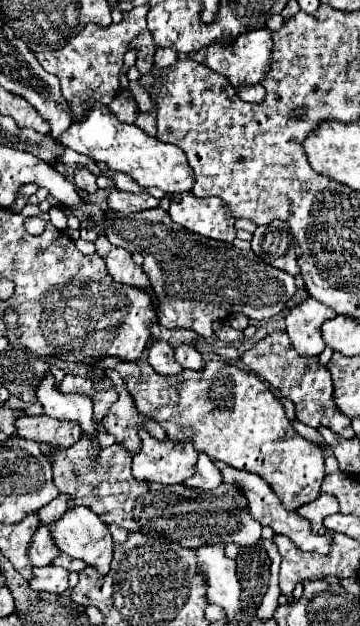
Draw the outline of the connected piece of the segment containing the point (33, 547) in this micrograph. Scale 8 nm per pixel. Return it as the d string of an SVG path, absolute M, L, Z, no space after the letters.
M39 524L35 534L31 536L27 554L29 554L29 560L33 566L47 566L47 564L51 564L51 560L55 556L59 556L59 548L51 540L51 534L47 532L45 524Z

